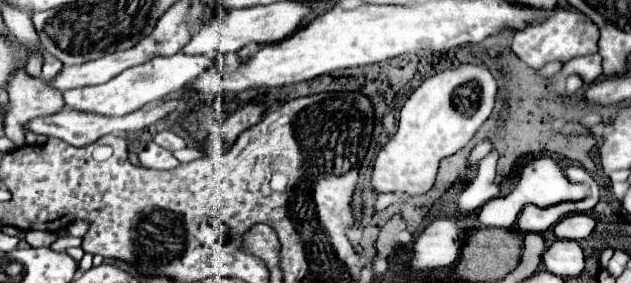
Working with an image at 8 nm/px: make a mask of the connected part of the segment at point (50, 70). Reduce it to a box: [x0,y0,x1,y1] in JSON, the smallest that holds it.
[42,54,62,80]

